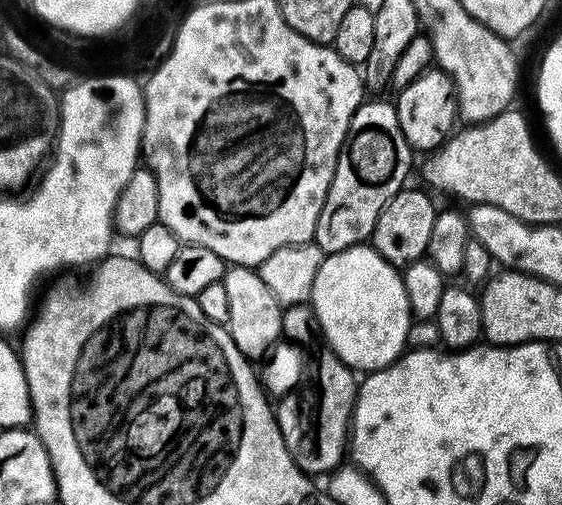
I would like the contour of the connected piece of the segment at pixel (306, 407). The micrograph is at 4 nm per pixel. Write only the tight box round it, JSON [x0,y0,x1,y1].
[276,304,358,478]

